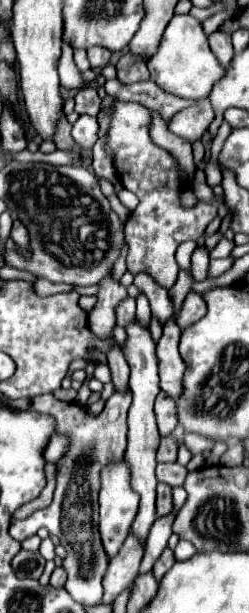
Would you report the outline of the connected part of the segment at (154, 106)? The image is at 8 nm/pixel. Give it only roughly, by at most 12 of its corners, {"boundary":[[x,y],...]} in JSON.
{"boundary":[[107,80],[107,94],[139,102],[167,124],[195,104],[169,96],[151,80],[121,86]]}

